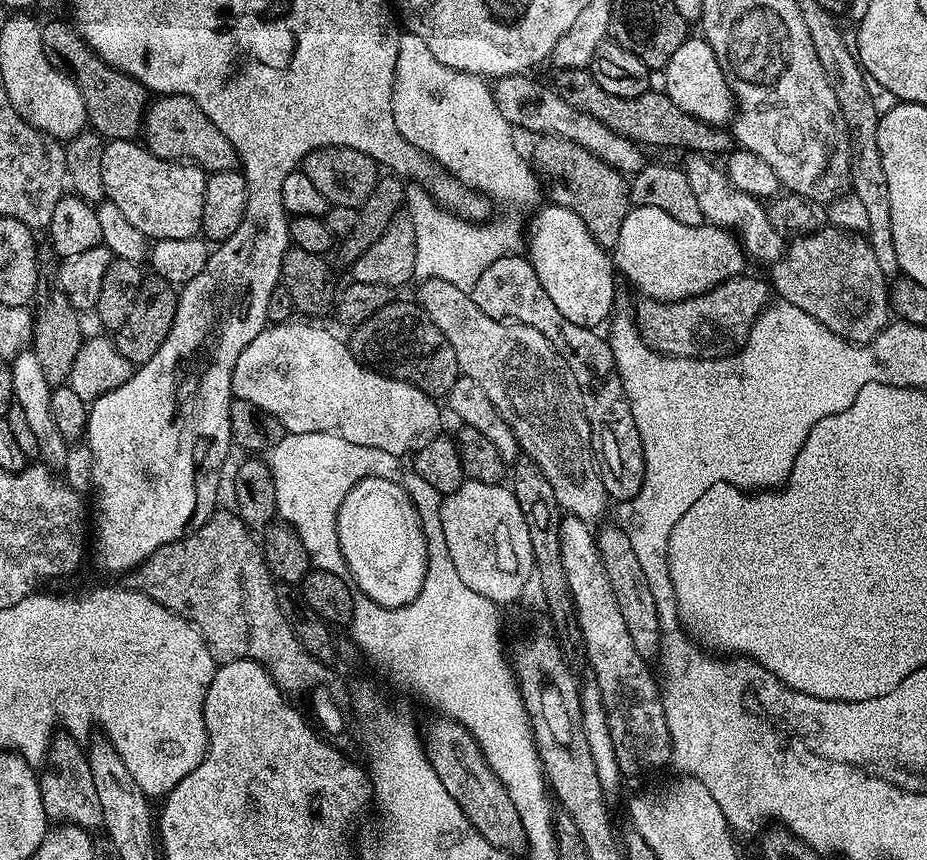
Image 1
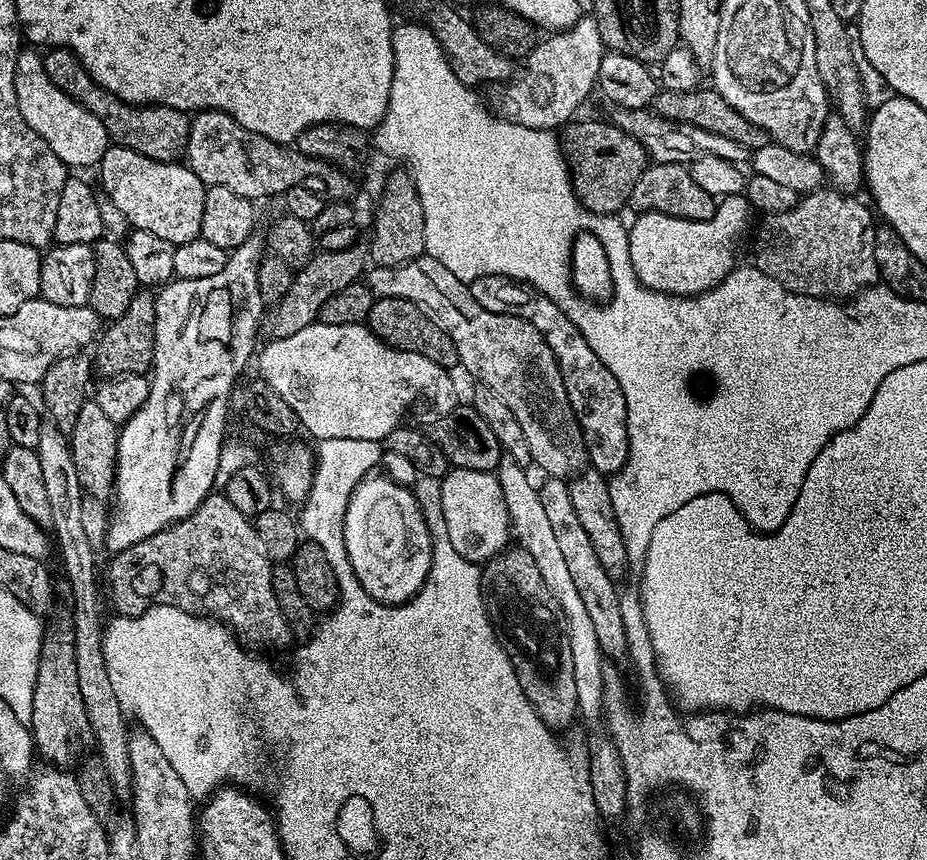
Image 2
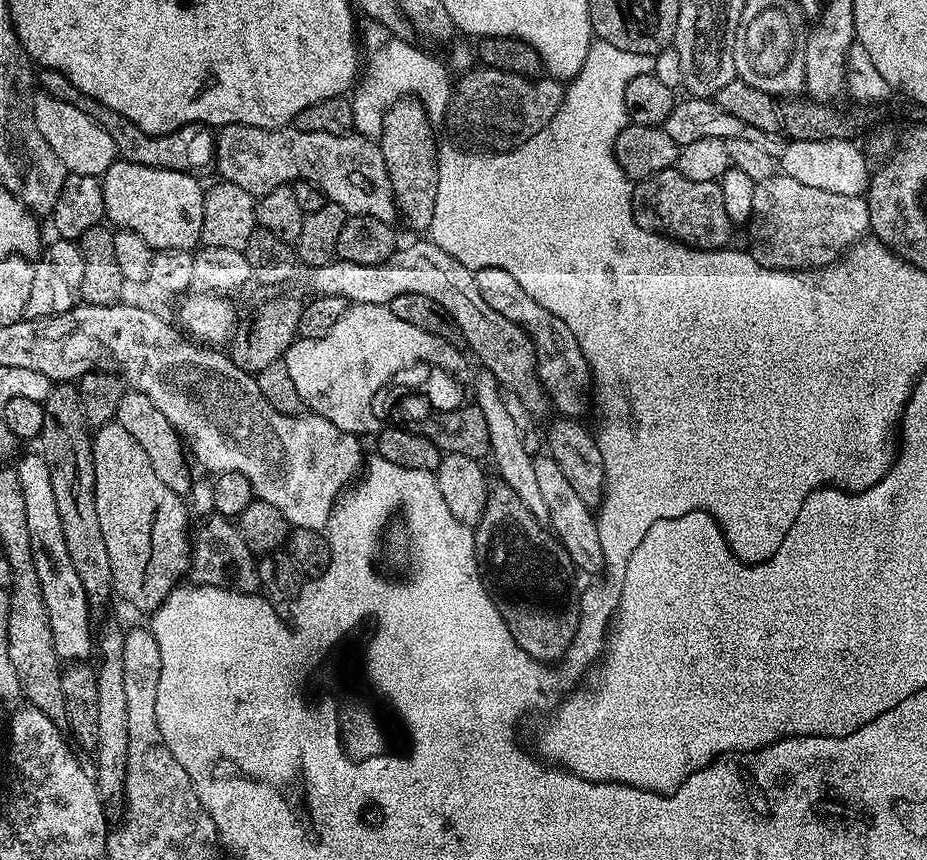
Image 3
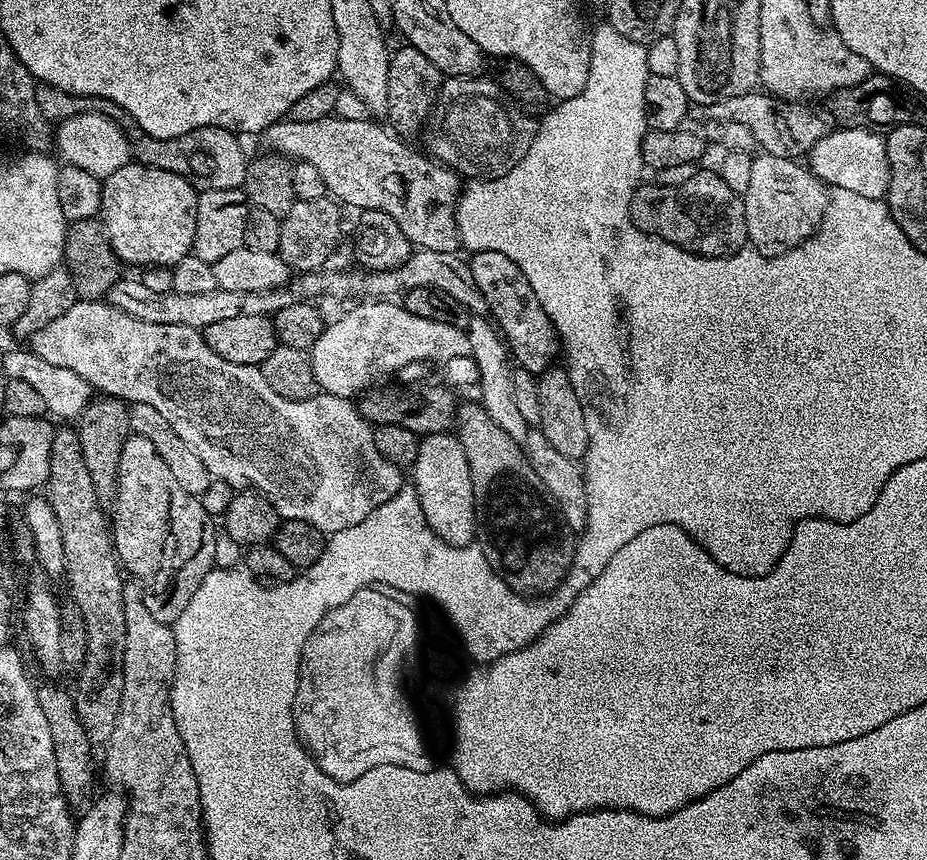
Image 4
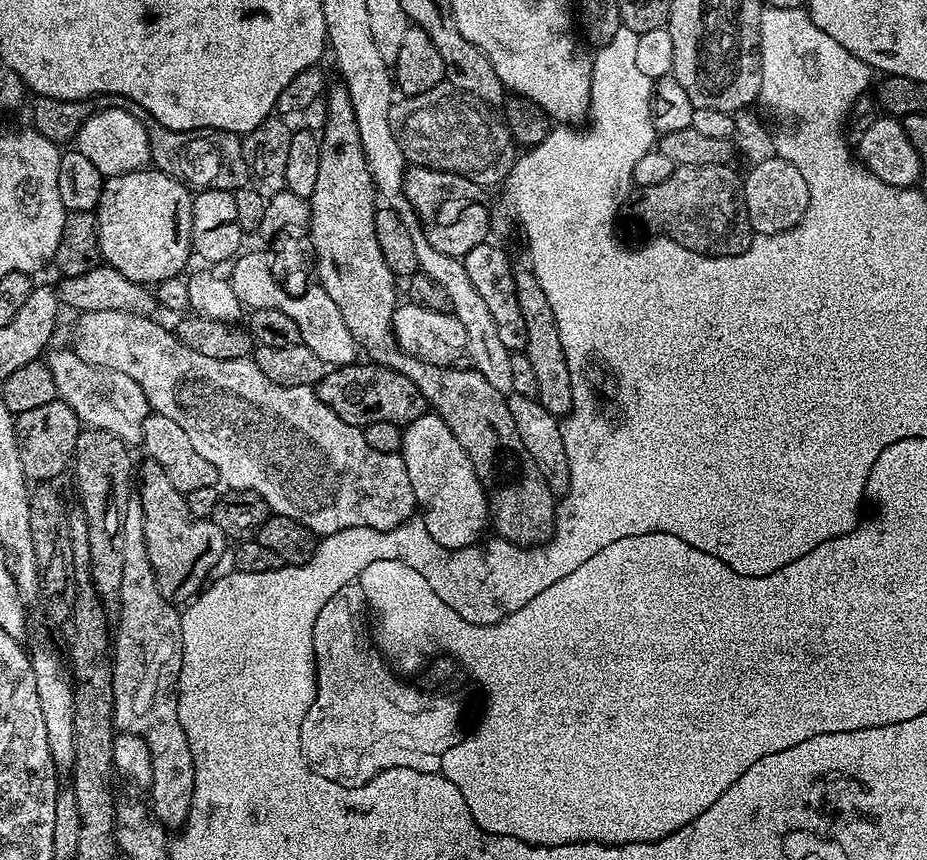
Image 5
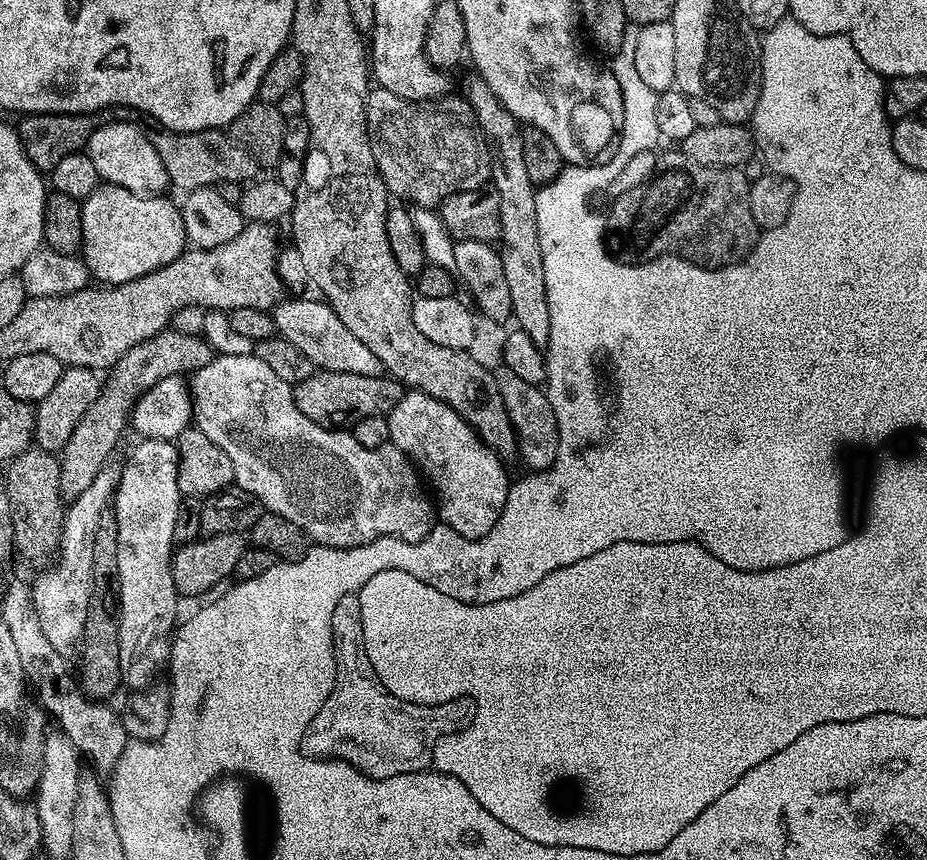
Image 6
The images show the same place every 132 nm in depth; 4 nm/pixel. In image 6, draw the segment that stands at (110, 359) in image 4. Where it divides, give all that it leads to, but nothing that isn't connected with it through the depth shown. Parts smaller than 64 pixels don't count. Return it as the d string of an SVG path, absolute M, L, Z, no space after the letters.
M254 354L216 356L206 366L191 373L195 427L206 434L226 458L230 458L235 487L259 498L267 511L290 518L294 526L308 535L309 541L326 548L360 550L366 542L385 538L404 540L411 546L423 542L434 531L435 524L432 523L437 523L438 516L416 465L402 450L391 446L366 450L366 446L358 446L351 431L324 428L306 418L294 402L292 389L293 385L282 382L282 378Z

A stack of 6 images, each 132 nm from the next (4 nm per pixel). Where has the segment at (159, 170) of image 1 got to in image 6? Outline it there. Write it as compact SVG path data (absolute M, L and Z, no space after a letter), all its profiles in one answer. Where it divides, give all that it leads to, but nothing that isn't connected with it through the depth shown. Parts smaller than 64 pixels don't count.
M101 183L80 205L82 210L82 259L88 267L89 277L104 286L130 282L150 274L170 262L174 262L186 251L188 235L182 222L180 204L167 200L167 195L139 196L117 184Z

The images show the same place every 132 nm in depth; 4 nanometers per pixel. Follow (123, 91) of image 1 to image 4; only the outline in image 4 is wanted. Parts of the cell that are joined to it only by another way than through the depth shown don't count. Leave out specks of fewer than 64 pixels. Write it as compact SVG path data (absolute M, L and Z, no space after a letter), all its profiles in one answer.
M37 83L36 97L38 110L42 110L42 118L46 118L53 126L78 114L102 114L110 118L122 131L127 132L128 145L132 148L131 159L135 163L145 164L158 170L170 170L170 174L178 174L186 178L197 190L239 188L248 173L250 160L249 157L244 157L244 148L240 145L241 137L235 132L227 132L224 128L199 128L190 134L182 134L179 138L163 140L154 138L135 127L132 119L112 100L70 94L66 90L58 90L54 86L41 83Z

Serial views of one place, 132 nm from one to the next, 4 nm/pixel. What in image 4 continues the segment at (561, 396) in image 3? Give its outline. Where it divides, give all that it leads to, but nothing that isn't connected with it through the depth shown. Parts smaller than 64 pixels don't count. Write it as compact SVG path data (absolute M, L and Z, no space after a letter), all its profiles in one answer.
M498 250L471 253L468 269L470 274L474 274L474 286L478 286L478 294L482 294L488 307L487 315L494 321L504 343L507 344L511 359L519 367L525 368L533 374L545 372L548 368L553 367L557 363L556 355L559 357L562 352L560 335L556 332L554 322L550 322L546 310L542 310L542 302L538 302L538 294L534 294L534 286L530 286L530 282L526 282L526 274L522 274L522 270L518 270L518 266L514 262L510 262L510 258L506 258L506 254L502 254Z

